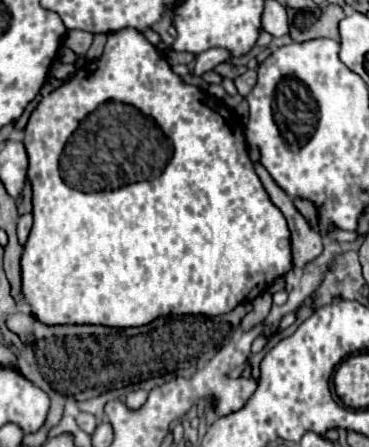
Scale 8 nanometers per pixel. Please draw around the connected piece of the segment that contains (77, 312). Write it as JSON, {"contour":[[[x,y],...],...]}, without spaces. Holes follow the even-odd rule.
{"contour":[[[128,29],[128,31],[116,31],[116,33],[108,35],[108,41],[106,41],[106,47],[104,47],[100,61],[86,63],[62,87],[58,87],[48,97],[44,97],[38,103],[36,111],[30,115],[30,121],[28,121],[24,133],[26,133],[24,145],[28,151],[28,161],[30,161],[28,177],[32,181],[34,225],[32,225],[30,237],[24,245],[24,253],[22,253],[22,261],[20,261],[20,265],[22,265],[22,297],[32,307],[32,315],[40,323],[44,323],[44,325],[72,323],[72,325],[140,327],[160,315],[170,315],[170,313],[174,313],[174,315],[224,315],[224,313],[232,311],[236,305],[240,305],[244,301],[252,301],[254,289],[256,289],[256,297],[258,297],[264,291],[268,291],[268,287],[278,277],[284,277],[288,271],[292,271],[294,255],[292,255],[290,231],[286,229],[286,219],[284,219],[282,211],[268,199],[268,193],[264,191],[258,175],[254,173],[254,167],[252,167],[252,161],[250,161],[248,149],[246,149],[246,137],[244,137],[242,123],[224,105],[210,99],[198,87],[184,85],[180,81],[180,77],[176,73],[172,73],[164,55],[160,55],[156,51],[156,47],[150,45],[140,31]],[[110,99],[118,101],[118,103],[134,105],[140,111],[140,115],[120,113],[118,103],[112,103]],[[64,135],[70,139],[68,143],[64,143],[64,139],[54,139],[54,137],[64,137]]]}

